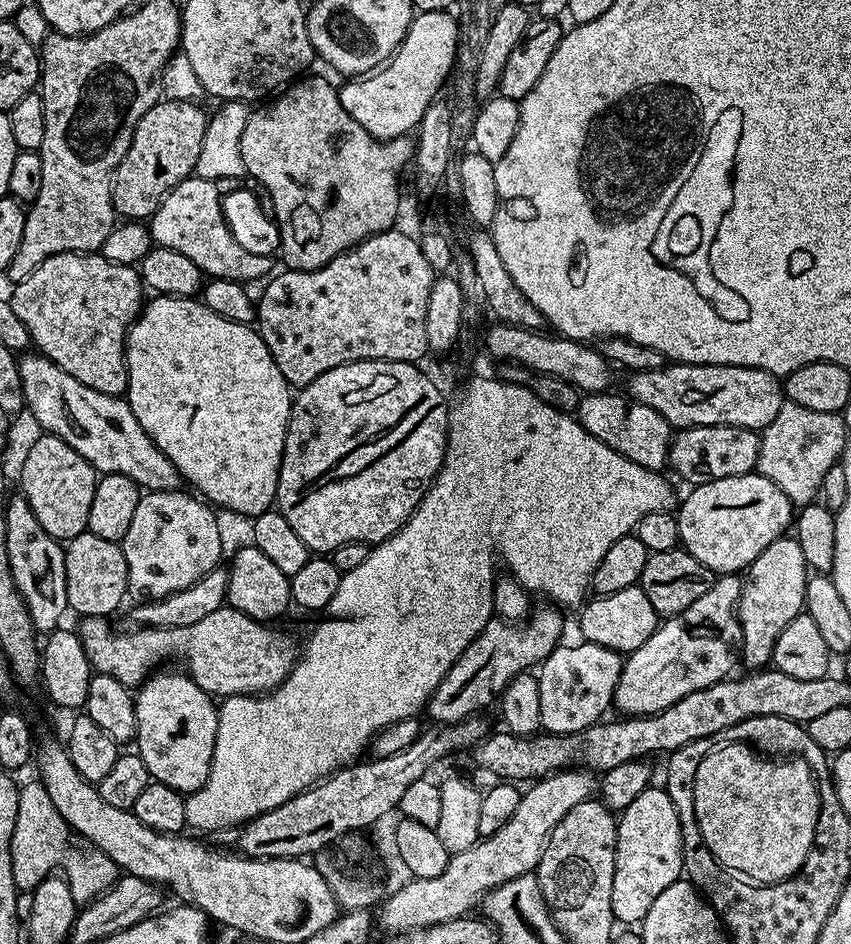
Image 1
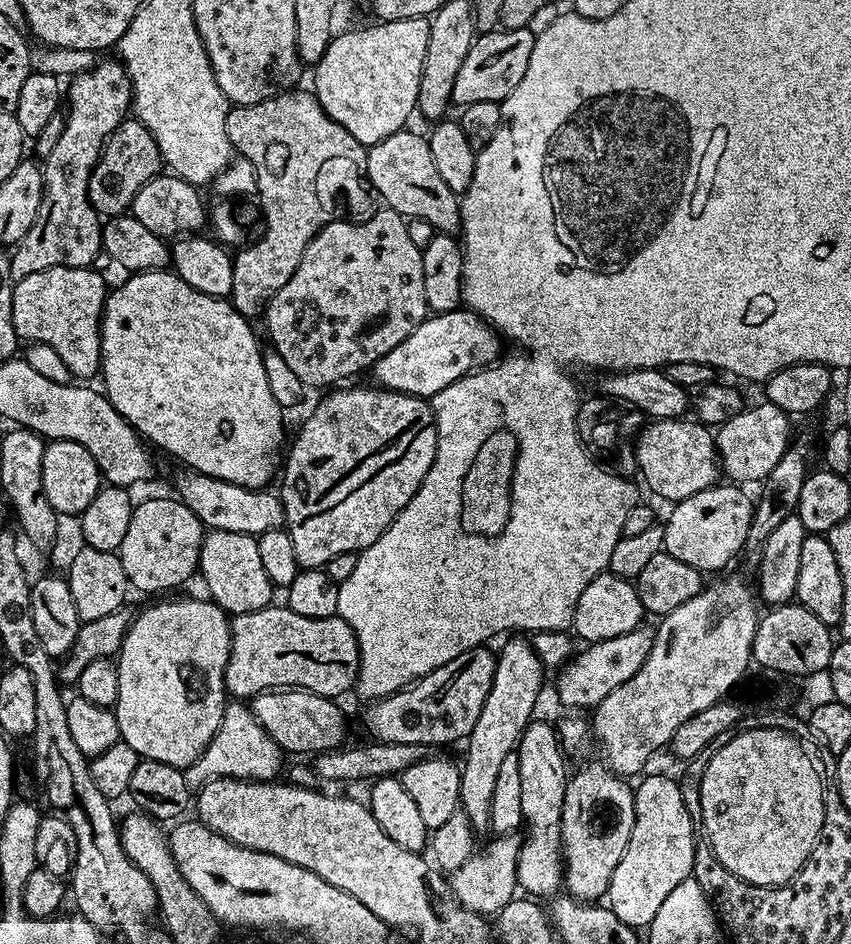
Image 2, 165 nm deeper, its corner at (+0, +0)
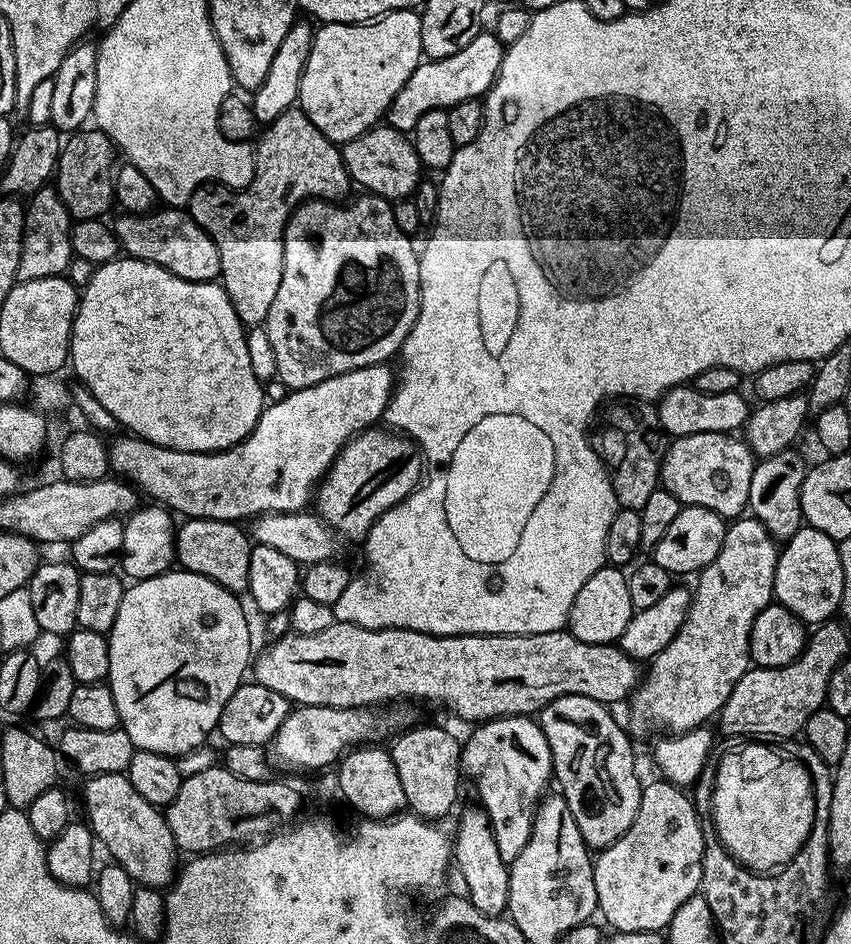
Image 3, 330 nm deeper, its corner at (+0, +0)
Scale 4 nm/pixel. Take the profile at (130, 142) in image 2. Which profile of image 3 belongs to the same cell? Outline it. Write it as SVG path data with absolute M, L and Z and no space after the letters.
M81 130L67 137L66 143L60 149L60 160L56 163L54 187L60 195L60 201L66 206L68 215L73 221L98 220L107 217L108 207L114 204L114 169L117 167L118 152L112 140L99 130Z

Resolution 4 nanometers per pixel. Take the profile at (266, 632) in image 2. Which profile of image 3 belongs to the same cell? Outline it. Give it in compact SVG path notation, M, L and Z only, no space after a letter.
M337 622L326 626L326 630L318 634L302 634L297 636L289 634L278 636L271 641L269 648L259 649L254 660L254 672L256 668L255 683L266 686L270 690L278 690L288 701L296 706L330 706L331 708L371 708L373 706L388 706L393 702L408 702L404 700L425 700L428 704L437 704L440 708L449 708L457 712L464 720L471 722L483 722L494 720L498 716L531 716L535 717L554 698L563 696L581 696L582 698L594 698L594 702L605 706L613 706L619 700L627 701L636 691L636 685L642 679L642 668L635 660L622 651L615 643L595 644L594 642L582 642L574 633L567 630L547 632L546 634L530 634L529 636L479 636L478 634L466 634L465 636L431 636L422 634L418 630L409 628L379 628L370 630L357 624L345 624Z

